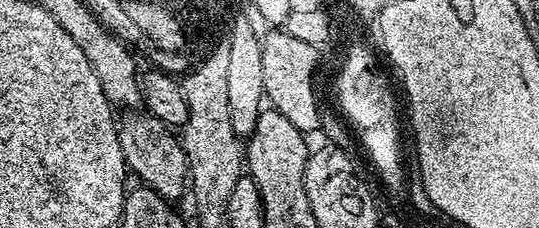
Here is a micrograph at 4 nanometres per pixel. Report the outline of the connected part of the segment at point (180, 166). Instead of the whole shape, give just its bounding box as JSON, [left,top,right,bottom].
[118,112,188,201]

